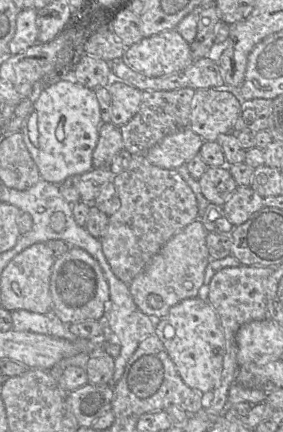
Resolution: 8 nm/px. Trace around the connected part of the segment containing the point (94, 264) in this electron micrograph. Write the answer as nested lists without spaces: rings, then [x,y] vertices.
[[[70,247],[63,255],[55,258],[50,276],[52,298],[51,314],[66,325],[87,320],[100,320],[109,300],[109,287],[104,273],[95,258],[87,251]]]

